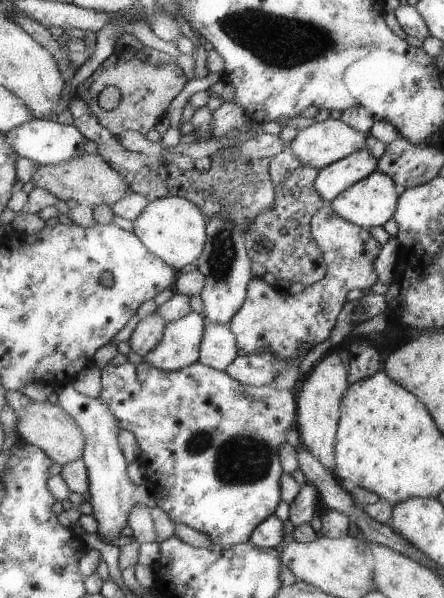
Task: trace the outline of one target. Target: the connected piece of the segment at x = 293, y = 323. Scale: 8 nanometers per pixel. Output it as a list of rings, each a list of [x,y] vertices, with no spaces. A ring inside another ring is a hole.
[[[326,204],[315,214],[312,220],[312,233],[322,251],[326,254],[327,274],[318,283],[305,287],[305,290],[302,290],[301,293],[291,294],[286,292],[282,296],[273,285],[261,279],[261,276],[255,276],[249,283],[245,304],[230,322],[236,336],[238,354],[251,356],[260,352],[270,352],[271,356],[274,357],[274,364],[277,365],[279,375],[284,375],[287,371],[297,367],[299,362],[317,344],[325,342],[331,336],[331,332],[337,324],[339,313],[343,310],[344,304],[348,302],[347,294],[349,294],[349,290],[353,290],[353,288],[367,290],[367,288],[371,288],[373,284],[379,282],[379,274],[375,270],[375,258],[379,256],[382,244],[371,234],[370,229],[345,220],[339,213],[335,212],[330,204]]]

